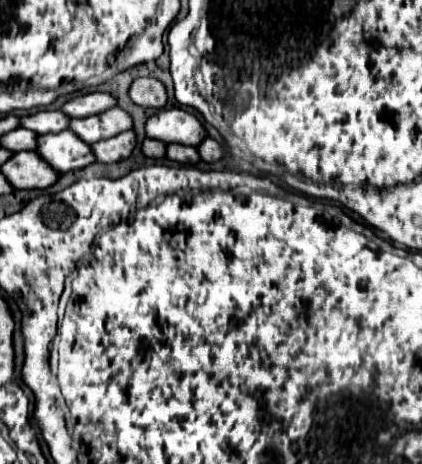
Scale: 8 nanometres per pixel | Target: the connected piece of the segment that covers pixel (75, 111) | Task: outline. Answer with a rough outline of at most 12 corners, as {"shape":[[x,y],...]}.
{"shape":[[91,94],[69,100],[61,110],[87,118],[117,106],[113,94]]}

